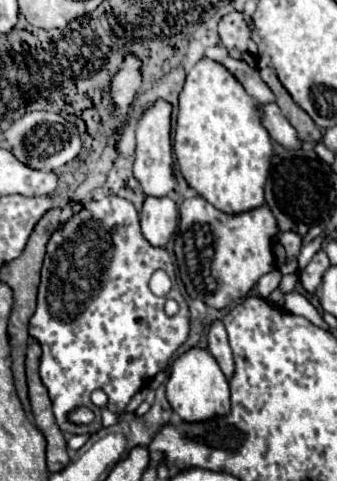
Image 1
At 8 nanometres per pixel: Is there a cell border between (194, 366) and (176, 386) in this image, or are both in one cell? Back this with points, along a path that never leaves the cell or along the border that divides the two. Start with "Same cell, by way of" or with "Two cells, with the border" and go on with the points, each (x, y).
Same cell, by way of (176, 385)

